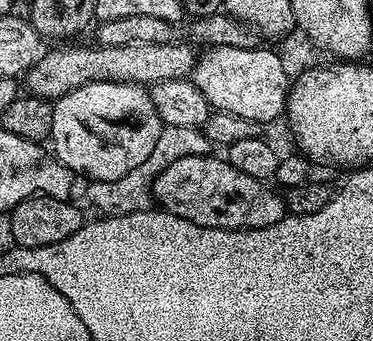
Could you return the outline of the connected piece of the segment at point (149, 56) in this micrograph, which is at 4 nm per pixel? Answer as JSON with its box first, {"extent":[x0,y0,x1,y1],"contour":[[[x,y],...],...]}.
{"extent":[26,43,197,101],"contour":[[[187,43],[176,44],[128,44],[117,47],[93,45],[94,47],[68,47],[72,45],[60,45],[57,51],[45,50],[40,60],[28,68],[26,80],[27,90],[39,99],[55,101],[66,93],[78,89],[87,83],[138,83],[151,85],[170,81],[171,79],[187,79],[191,76],[192,68],[196,66],[197,52]]]}

